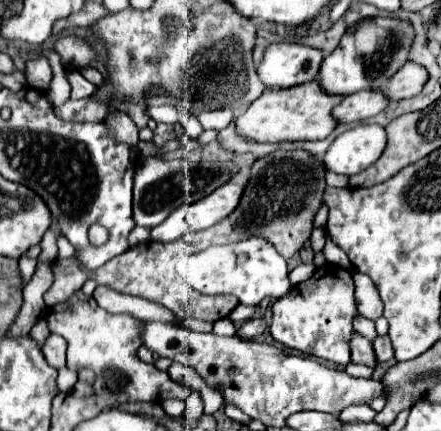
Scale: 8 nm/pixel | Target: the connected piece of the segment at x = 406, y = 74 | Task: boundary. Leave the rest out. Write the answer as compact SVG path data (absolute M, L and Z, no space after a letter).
M407 62L405 68L399 68L389 82L385 84L385 88L381 88L381 92L385 94L385 98L389 102L397 102L403 98L411 98L417 96L417 92L421 92L425 84L425 68L419 68L419 64Z

